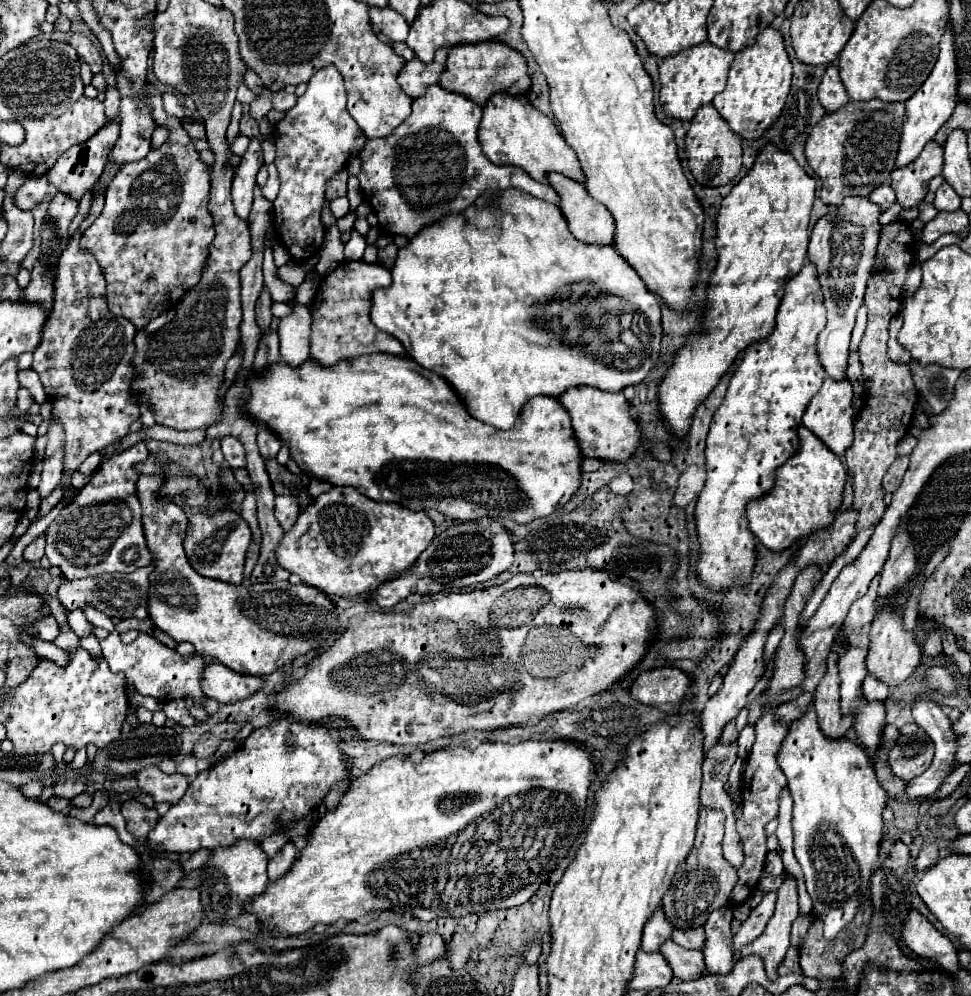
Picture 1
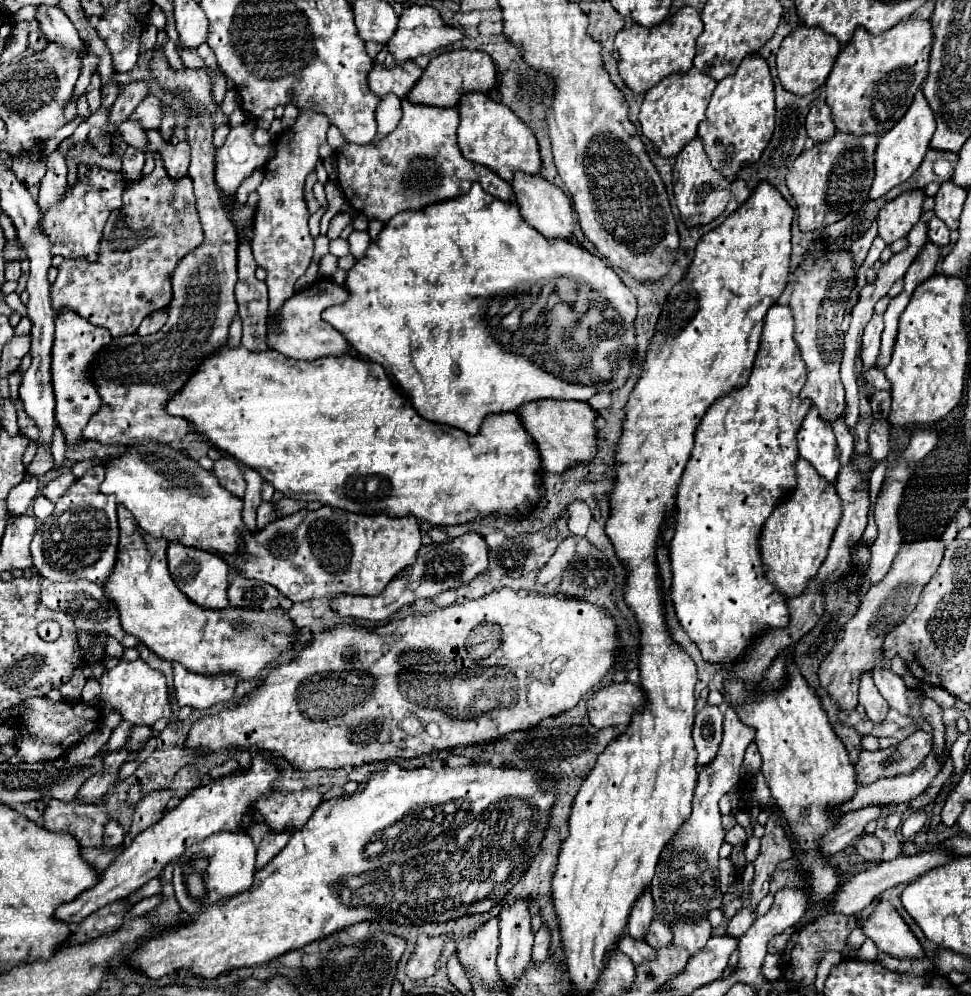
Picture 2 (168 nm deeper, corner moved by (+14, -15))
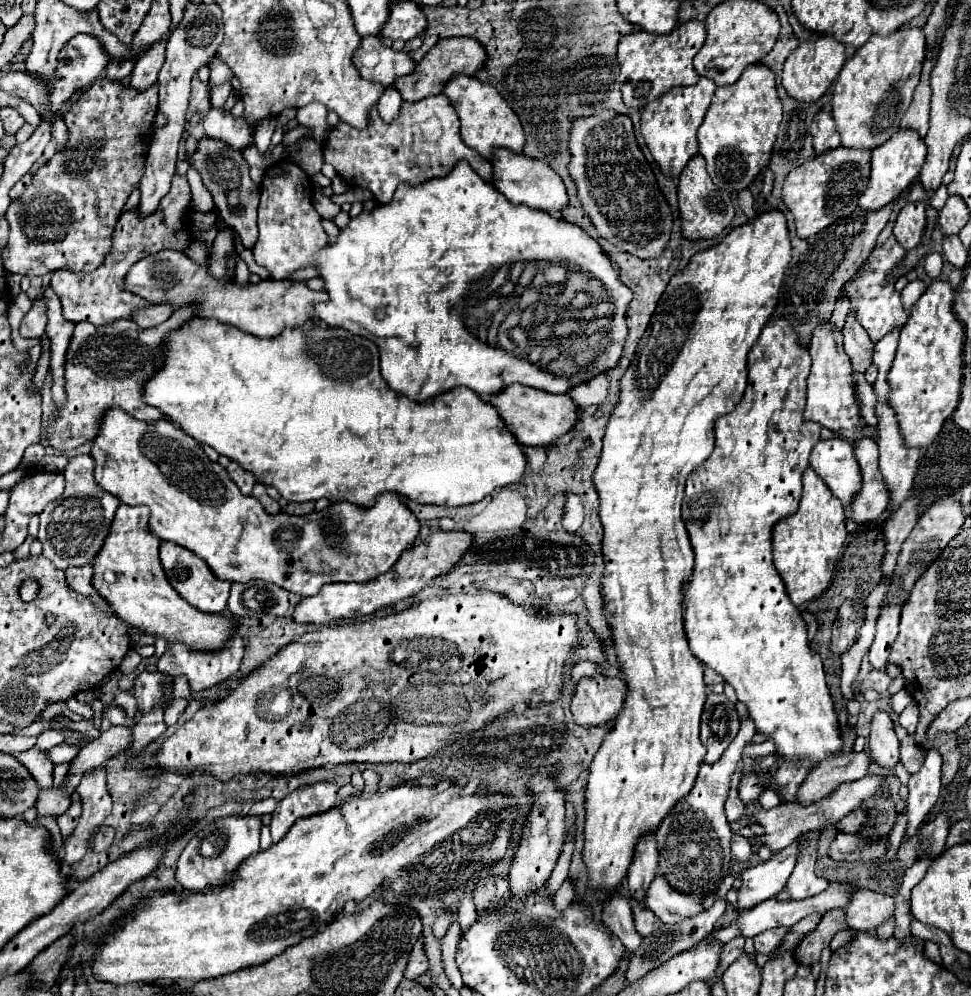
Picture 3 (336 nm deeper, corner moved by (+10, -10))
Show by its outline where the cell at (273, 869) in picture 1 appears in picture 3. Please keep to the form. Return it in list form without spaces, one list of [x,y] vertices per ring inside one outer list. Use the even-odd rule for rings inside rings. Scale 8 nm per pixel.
[[[320,781],[296,789],[288,797],[284,797],[276,807],[276,811],[272,813],[272,821],[270,821],[272,843],[278,843],[288,833],[288,829],[296,823],[296,819],[322,813],[328,811],[330,807],[340,805],[340,801],[336,801],[336,791],[338,787],[334,783]]]

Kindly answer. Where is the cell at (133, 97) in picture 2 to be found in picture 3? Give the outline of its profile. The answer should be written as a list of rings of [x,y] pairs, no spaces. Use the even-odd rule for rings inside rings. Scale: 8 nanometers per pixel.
[[[156,43],[152,45],[144,55],[138,57],[132,75],[130,75],[130,87],[136,91],[146,91],[150,89],[156,79],[158,79],[158,71],[164,63],[164,53],[166,53],[166,45],[164,43]]]

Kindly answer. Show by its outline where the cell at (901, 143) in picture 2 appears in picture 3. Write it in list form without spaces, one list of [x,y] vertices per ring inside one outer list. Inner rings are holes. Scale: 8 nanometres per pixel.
[[[900,129],[896,135],[892,135],[882,147],[876,147],[872,151],[872,173],[868,189],[862,193],[862,199],[858,199],[858,205],[862,209],[874,211],[890,203],[898,197],[898,193],[912,185],[912,181],[918,179],[922,163],[926,159],[926,143],[924,137],[916,129]]]

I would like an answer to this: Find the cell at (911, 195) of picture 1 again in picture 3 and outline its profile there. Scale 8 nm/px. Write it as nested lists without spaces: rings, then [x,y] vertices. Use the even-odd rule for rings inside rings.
[[[920,201],[914,203],[906,203],[896,221],[894,221],[894,237],[898,239],[898,243],[902,243],[904,249],[916,247],[924,235],[924,227],[926,227],[926,213],[924,213],[924,205]]]

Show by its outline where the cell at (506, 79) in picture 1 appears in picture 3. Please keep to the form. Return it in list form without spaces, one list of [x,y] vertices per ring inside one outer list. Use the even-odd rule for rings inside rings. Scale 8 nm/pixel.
[[[452,37],[452,39],[442,39],[438,41],[428,53],[426,57],[416,65],[414,73],[398,79],[394,83],[394,87],[400,91],[404,101],[420,101],[424,97],[430,95],[438,95],[444,93],[444,85],[446,81],[450,81],[454,75],[476,75],[482,69],[482,63],[486,63],[486,49],[470,37]]]

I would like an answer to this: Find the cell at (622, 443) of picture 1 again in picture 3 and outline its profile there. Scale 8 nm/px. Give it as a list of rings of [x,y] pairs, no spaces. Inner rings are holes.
[[[510,385],[502,391],[502,395],[494,395],[490,403],[498,409],[504,423],[516,435],[516,439],[526,447],[550,447],[564,433],[568,433],[580,419],[578,407],[570,395],[554,395],[538,389],[530,389],[526,385]]]

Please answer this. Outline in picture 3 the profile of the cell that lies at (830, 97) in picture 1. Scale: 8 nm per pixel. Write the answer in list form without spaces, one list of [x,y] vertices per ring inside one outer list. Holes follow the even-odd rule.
[[[820,109],[818,115],[814,115],[814,123],[810,125],[810,133],[812,133],[816,153],[824,153],[824,151],[840,147],[840,135],[838,135],[838,129],[834,125],[830,111]]]

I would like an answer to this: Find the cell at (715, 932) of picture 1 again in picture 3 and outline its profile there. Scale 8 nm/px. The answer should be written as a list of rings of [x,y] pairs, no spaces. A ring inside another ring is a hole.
[[[656,875],[648,887],[646,907],[666,925],[678,925],[704,911],[700,901],[674,891],[662,875]]]

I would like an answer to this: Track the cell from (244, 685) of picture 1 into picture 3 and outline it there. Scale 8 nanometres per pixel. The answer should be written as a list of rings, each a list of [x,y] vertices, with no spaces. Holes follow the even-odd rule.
[[[234,635],[234,639],[222,651],[212,653],[212,655],[206,655],[202,651],[190,651],[186,645],[174,643],[174,645],[168,645],[166,653],[158,659],[156,667],[160,671],[166,671],[166,675],[170,675],[170,677],[182,677],[182,675],[188,677],[190,691],[196,695],[196,693],[210,689],[214,685],[220,685],[226,679],[230,679],[232,675],[236,675],[240,661],[242,661],[242,655],[244,655],[244,643],[242,643],[242,637],[238,637],[238,635]]]

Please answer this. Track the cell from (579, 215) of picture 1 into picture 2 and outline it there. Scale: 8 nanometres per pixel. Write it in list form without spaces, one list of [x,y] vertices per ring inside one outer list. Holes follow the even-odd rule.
[[[514,172],[514,180],[510,182],[512,192],[516,196],[516,204],[520,208],[522,218],[536,228],[538,232],[542,232],[544,236],[550,238],[568,238],[572,236],[574,230],[574,210],[572,204],[568,200],[568,196],[562,192],[562,188],[558,188],[556,184],[548,182],[542,176],[530,176],[530,174],[522,174],[522,172]]]

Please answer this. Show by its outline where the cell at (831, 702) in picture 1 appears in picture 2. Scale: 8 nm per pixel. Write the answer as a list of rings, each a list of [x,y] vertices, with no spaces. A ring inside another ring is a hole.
[[[938,538],[916,540],[910,544],[904,542],[902,548],[898,550],[898,556],[894,558],[890,572],[878,584],[872,584],[868,588],[856,614],[840,628],[832,652],[824,658],[818,670],[822,688],[826,688],[830,698],[836,700],[840,710],[856,708],[860,676],[874,668],[874,660],[876,656],[882,654],[884,638],[892,630],[892,626],[896,628],[916,608],[920,592],[938,570],[942,554],[944,554],[944,544]]]

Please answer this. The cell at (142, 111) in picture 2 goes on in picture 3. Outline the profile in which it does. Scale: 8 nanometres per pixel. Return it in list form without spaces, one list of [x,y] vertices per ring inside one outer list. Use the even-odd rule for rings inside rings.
[[[98,79],[92,83],[78,103],[64,115],[68,125],[68,143],[32,177],[32,185],[20,199],[10,203],[6,221],[10,223],[10,239],[2,251],[4,269],[20,275],[44,275],[56,269],[94,271],[102,265],[112,247],[114,227],[122,215],[130,191],[144,173],[144,157],[132,157],[132,143],[150,143],[152,121],[158,111],[158,87],[134,91],[126,83]]]

